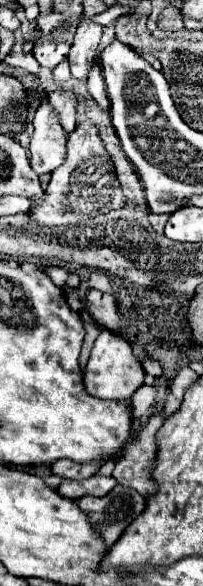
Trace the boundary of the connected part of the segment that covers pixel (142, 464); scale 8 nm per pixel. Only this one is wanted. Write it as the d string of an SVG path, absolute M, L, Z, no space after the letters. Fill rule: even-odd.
M162 413L150 417L148 425L140 431L140 435L124 447L122 457L118 457L116 469L112 473L112 477L120 485L132 487L144 497L152 495L152 479L148 471L152 469L152 463L154 463L154 455L156 455L154 435L160 429L162 419L164 419Z

